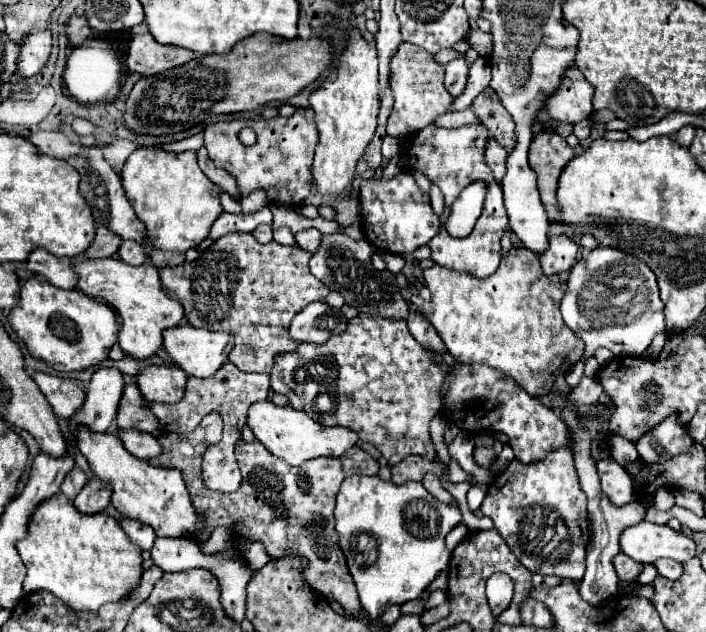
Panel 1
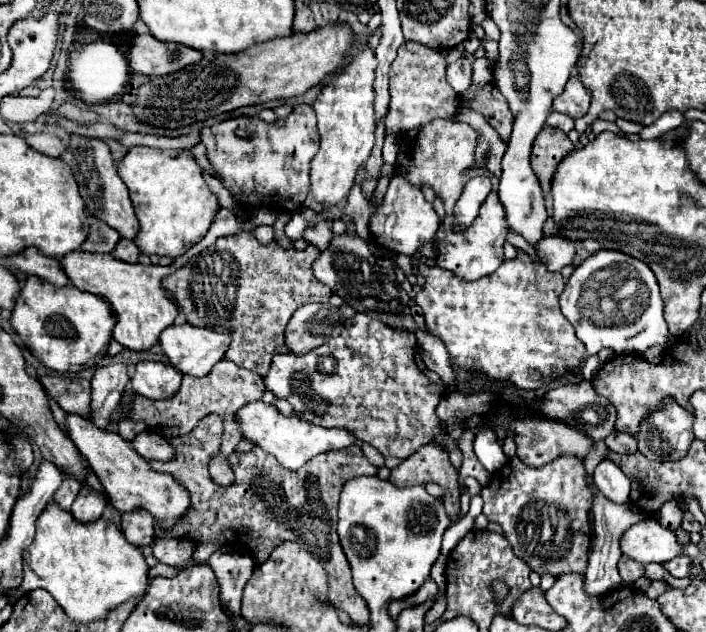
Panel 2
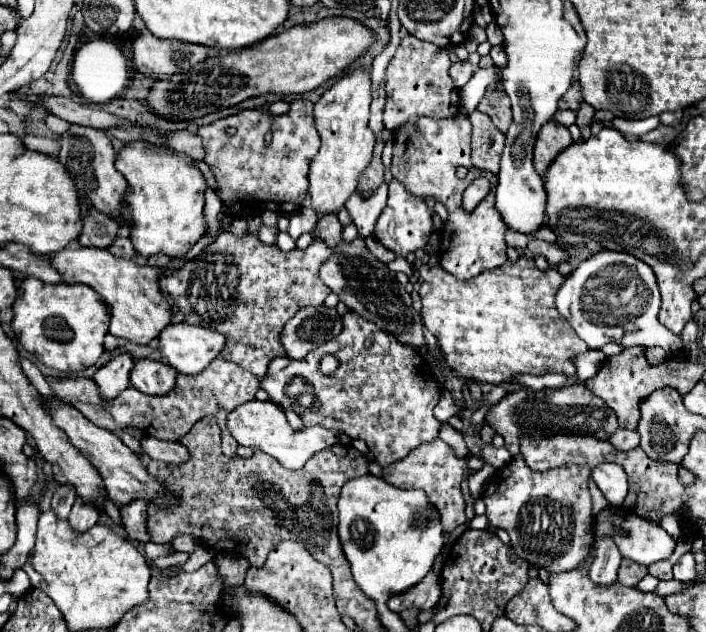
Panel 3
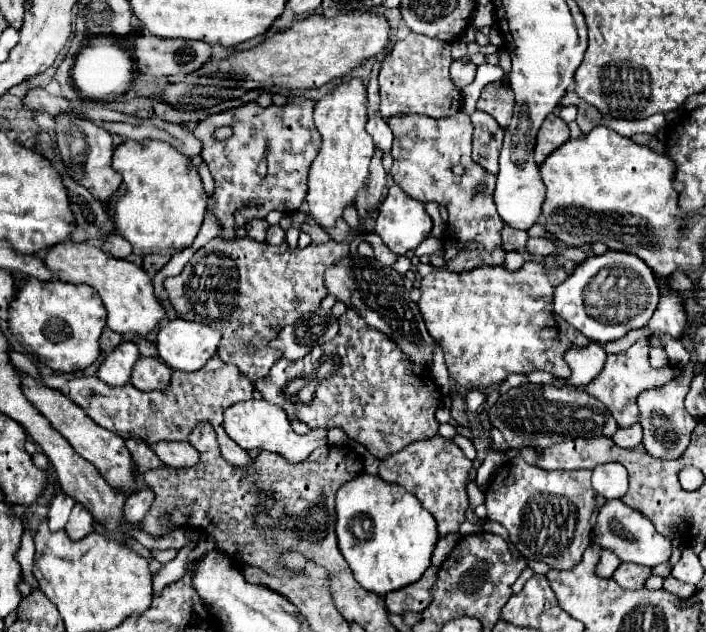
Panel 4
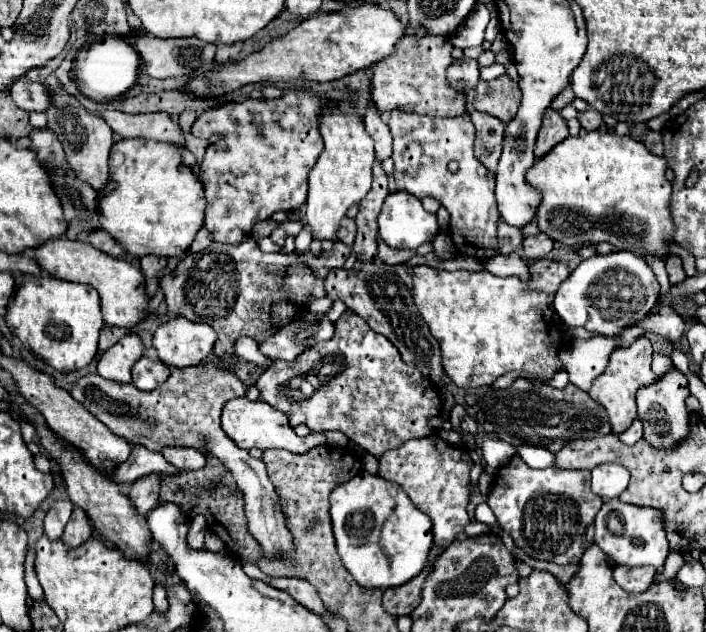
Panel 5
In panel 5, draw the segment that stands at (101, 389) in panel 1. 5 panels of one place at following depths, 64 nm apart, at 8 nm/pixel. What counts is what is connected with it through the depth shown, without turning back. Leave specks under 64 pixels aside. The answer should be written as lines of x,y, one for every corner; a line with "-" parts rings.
126,334
98,360
98,374
116,382
132,382
132,366
144,356
144,344
138,334

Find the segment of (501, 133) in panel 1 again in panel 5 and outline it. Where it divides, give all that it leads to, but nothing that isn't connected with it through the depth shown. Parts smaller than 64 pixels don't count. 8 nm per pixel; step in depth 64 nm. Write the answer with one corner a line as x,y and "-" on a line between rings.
508,74
480,82
476,86
476,96
474,96
474,110
488,112
496,118
500,118
504,124
508,124
518,108
520,108
520,88
518,84
512,82

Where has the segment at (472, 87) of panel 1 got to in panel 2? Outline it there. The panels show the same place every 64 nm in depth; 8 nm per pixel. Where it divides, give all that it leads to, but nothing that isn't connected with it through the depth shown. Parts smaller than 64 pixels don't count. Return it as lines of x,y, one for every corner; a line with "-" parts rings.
486,56
478,58
474,62
474,84
484,86
490,82
490,78
492,78
492,62

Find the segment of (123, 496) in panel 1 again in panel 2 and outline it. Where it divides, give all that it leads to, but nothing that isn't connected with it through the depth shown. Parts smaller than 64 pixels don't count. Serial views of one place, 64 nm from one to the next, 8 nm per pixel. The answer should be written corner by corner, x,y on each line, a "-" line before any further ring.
66,414
66,430
70,440
78,446
78,450
84,454
90,468
102,482
112,506
118,512
146,508
154,516
154,520
160,522
162,528
172,528
174,522
186,512
190,504
186,488
182,484
176,484
164,472
152,470
148,462
142,456
138,456
138,452
132,450
130,444
124,444
124,440
116,432
100,430
86,418
74,414

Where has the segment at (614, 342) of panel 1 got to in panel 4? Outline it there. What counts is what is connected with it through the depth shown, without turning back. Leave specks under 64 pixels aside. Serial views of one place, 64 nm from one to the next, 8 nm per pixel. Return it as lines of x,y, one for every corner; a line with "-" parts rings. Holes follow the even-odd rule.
608,250
606,254
600,256
590,256
586,258
554,292
554,312
558,316
562,316
568,324
572,324
576,330
580,330
584,336
588,336
592,342
612,342
618,340
622,336
626,336
628,330
632,328
640,328
644,326
652,312
658,306
658,282
654,278
652,268
648,268
648,264
644,264
644,260
640,260
638,256
632,256
628,252
614,252
-
656,334
656,338
662,340
671,365
676,366
676,368
684,368
684,366
688,364
690,354
686,348
680,344
680,340
674,340
674,338
670,338
670,336
658,336
658,334

